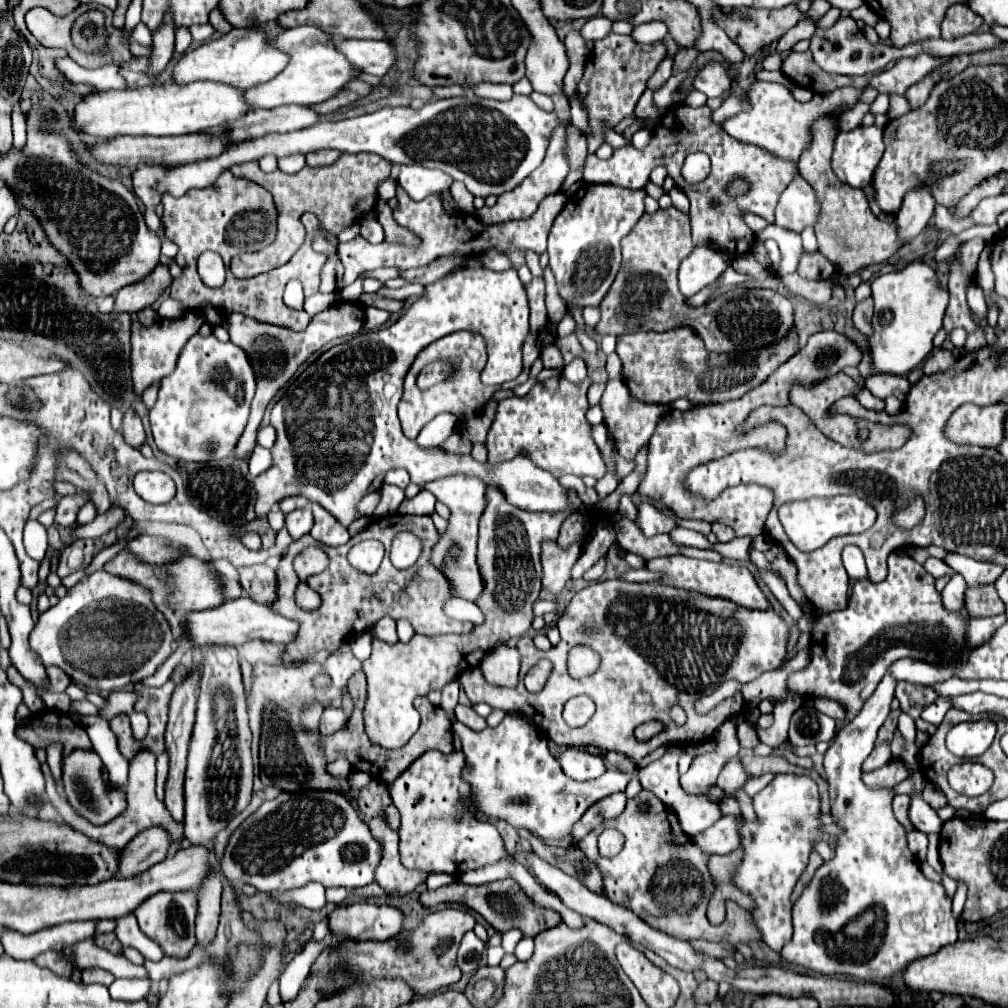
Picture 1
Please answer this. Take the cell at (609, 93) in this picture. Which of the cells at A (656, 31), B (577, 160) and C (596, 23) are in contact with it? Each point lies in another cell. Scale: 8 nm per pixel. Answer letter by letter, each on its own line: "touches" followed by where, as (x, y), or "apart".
A: touches (644, 42)
B: touches (586, 143)
C: touches (603, 38)

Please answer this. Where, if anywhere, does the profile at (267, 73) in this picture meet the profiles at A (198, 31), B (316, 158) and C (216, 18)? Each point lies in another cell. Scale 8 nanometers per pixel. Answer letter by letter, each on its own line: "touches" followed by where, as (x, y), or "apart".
A: touches (208, 39)
B: apart
C: touches (226, 33)

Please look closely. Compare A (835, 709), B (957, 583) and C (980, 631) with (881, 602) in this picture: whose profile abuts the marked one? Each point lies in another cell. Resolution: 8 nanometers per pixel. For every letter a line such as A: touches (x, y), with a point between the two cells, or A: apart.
A: touches (840, 704)
B: touches (949, 608)
C: touches (966, 634)

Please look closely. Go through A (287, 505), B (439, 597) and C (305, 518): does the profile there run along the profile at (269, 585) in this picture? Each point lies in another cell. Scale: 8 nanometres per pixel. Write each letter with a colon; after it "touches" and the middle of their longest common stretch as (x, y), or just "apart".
A: apart
B: touches (277, 587)
C: apart

